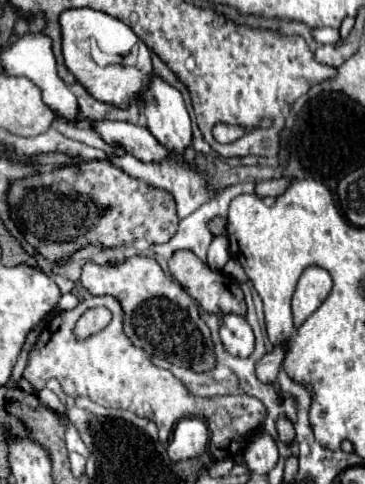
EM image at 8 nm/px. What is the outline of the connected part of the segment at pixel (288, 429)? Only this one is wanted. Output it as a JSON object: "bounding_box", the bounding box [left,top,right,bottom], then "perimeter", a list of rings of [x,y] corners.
{"bounding_box":[278,417,294,443],"perimeter":[[[288,417],[278,419],[278,435],[280,435],[280,441],[284,443],[290,443],[294,439],[294,425]]]}

